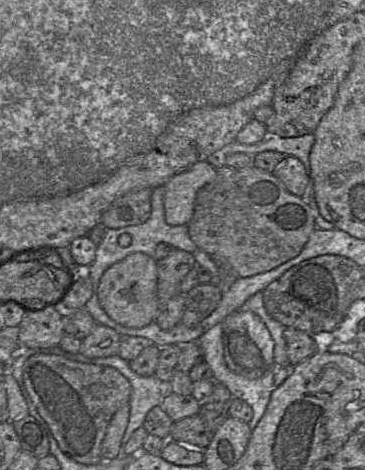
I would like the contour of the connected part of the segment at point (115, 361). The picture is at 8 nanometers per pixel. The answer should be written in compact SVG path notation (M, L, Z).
M119 355L109 357L90 358L87 364L104 365L116 368L131 384L131 395L128 401L130 416L127 428L121 441L121 454L125 444L131 438L133 432L143 426L147 413L161 404L161 381L156 375L141 376L135 373L129 366L129 361Z

